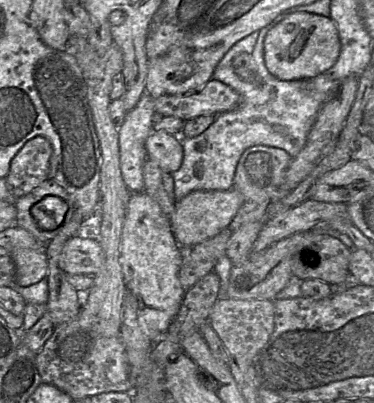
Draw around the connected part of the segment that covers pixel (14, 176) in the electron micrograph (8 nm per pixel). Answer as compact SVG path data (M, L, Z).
M43 136L28 140L10 164L5 178L13 196L21 197L49 179L52 146Z

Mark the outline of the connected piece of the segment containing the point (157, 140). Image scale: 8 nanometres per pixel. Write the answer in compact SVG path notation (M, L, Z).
M152 132L145 142L145 149L147 158L169 174L178 171L182 165L184 150L177 136Z

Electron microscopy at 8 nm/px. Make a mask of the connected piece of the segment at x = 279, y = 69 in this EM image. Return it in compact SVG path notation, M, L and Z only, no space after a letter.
M294 12L270 29L264 39L264 62L268 71L282 81L316 77L329 70L341 50L338 29L329 17Z

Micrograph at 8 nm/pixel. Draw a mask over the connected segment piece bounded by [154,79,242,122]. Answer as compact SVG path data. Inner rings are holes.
M210 79L201 89L184 95L162 95L154 99L156 114L188 121L237 109L241 96L228 85Z

